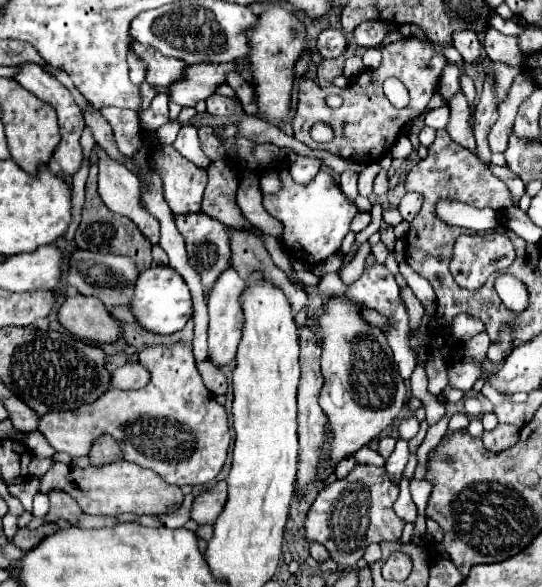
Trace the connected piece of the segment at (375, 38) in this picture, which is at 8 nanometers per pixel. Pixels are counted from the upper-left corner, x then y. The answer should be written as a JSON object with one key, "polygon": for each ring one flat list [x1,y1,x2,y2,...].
{"polygon":[[362,22,356,30,354,30,354,38,360,46,370,48,370,46,380,46,384,42,384,38,392,32,392,28,386,22]]}

